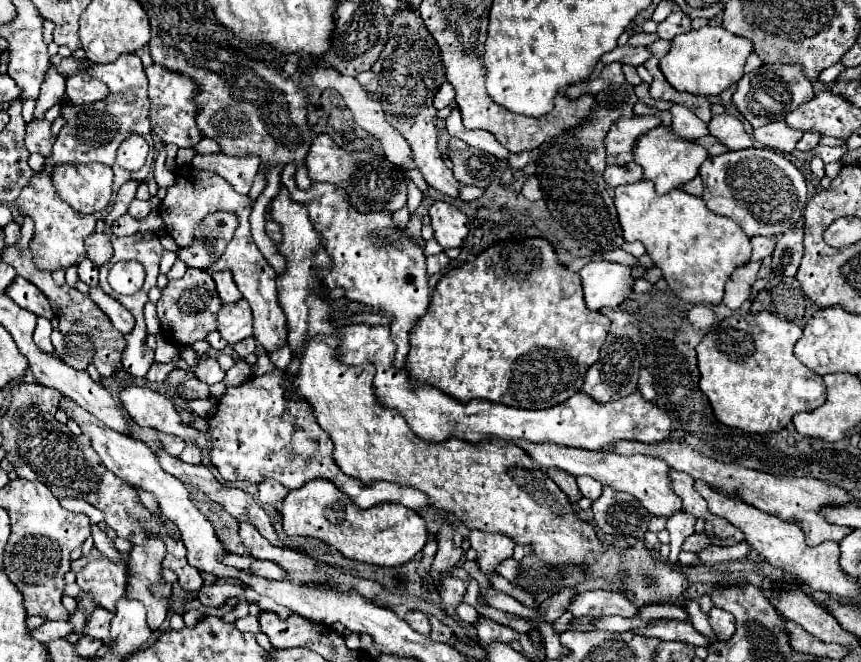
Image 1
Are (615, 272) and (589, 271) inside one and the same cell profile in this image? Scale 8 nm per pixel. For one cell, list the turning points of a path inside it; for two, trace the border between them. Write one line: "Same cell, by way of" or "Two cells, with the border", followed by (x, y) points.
Same cell, by way of (602, 276)

